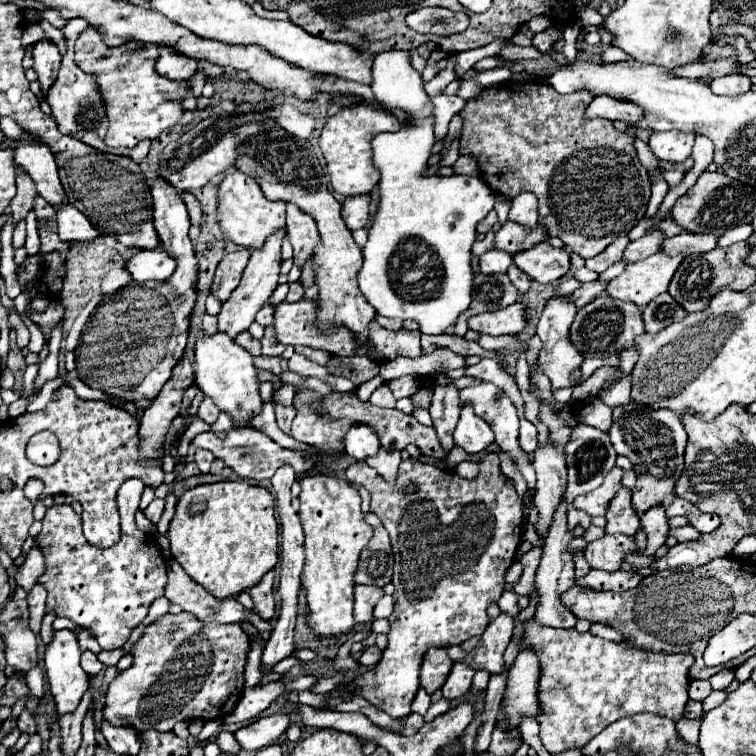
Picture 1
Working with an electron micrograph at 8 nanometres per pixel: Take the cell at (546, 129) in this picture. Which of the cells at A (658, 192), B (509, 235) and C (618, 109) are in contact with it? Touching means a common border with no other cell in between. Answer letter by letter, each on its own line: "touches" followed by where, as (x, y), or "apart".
A: touches (649, 197)
B: touches (544, 229)
C: touches (595, 117)

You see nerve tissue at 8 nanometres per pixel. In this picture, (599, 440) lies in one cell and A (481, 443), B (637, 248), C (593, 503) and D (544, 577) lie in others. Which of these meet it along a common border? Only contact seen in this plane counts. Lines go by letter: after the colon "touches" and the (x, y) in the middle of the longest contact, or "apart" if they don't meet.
A: apart
B: apart
C: touches (586, 493)
D: touches (566, 514)

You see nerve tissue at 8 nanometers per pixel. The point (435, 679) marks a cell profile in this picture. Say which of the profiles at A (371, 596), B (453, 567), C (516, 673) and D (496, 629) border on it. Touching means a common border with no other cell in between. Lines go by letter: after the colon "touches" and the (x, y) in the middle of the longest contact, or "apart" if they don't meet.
A: apart
B: touches (423, 659)
C: apart
D: touches (449, 655)

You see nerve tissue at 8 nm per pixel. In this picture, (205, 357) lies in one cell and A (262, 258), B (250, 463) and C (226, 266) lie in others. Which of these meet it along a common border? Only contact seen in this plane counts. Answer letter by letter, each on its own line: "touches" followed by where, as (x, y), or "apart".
A: touches (225, 334)
B: touches (243, 427)
C: apart

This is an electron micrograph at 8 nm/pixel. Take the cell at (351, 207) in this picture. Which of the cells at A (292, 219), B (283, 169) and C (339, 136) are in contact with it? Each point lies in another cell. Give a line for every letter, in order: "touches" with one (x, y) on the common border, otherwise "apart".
A: apart
B: touches (343, 220)
C: touches (357, 195)

